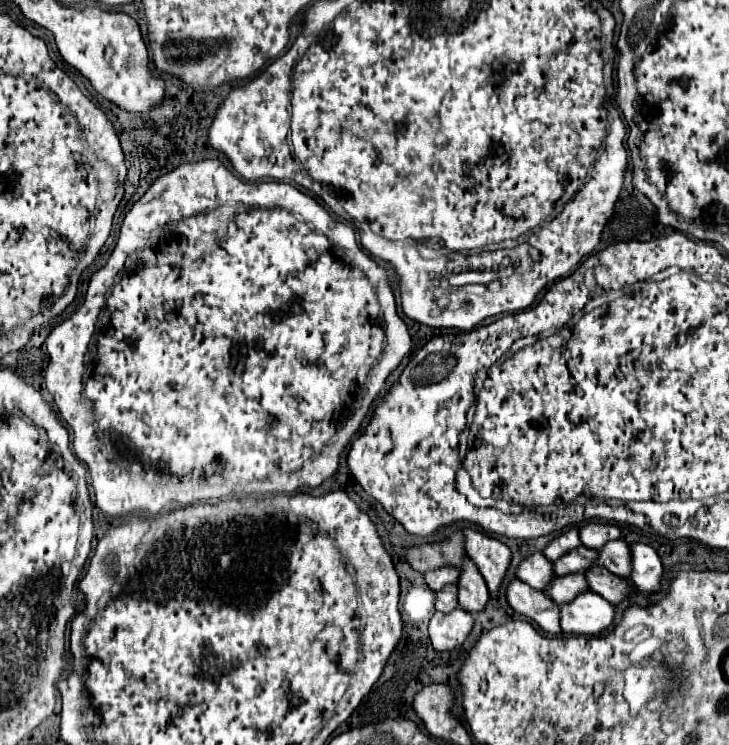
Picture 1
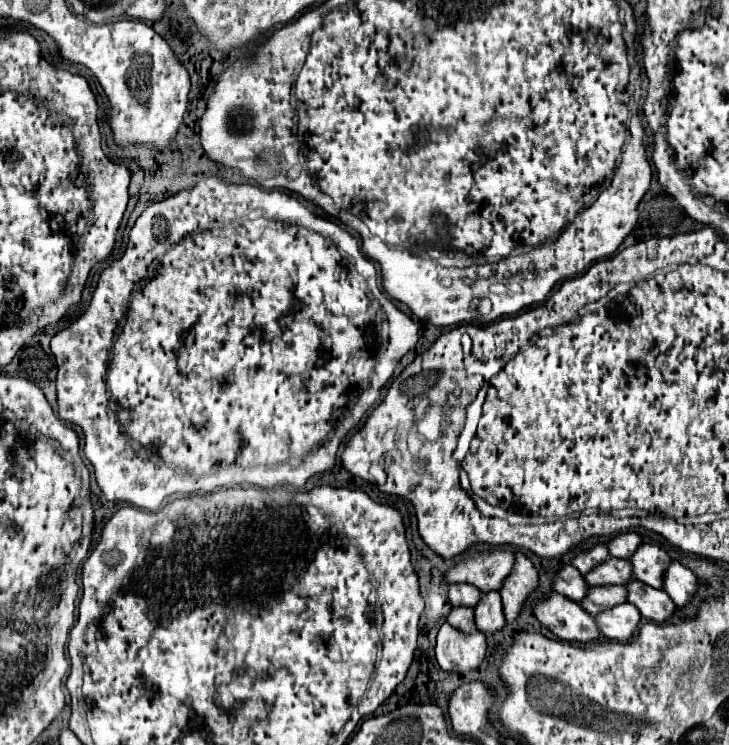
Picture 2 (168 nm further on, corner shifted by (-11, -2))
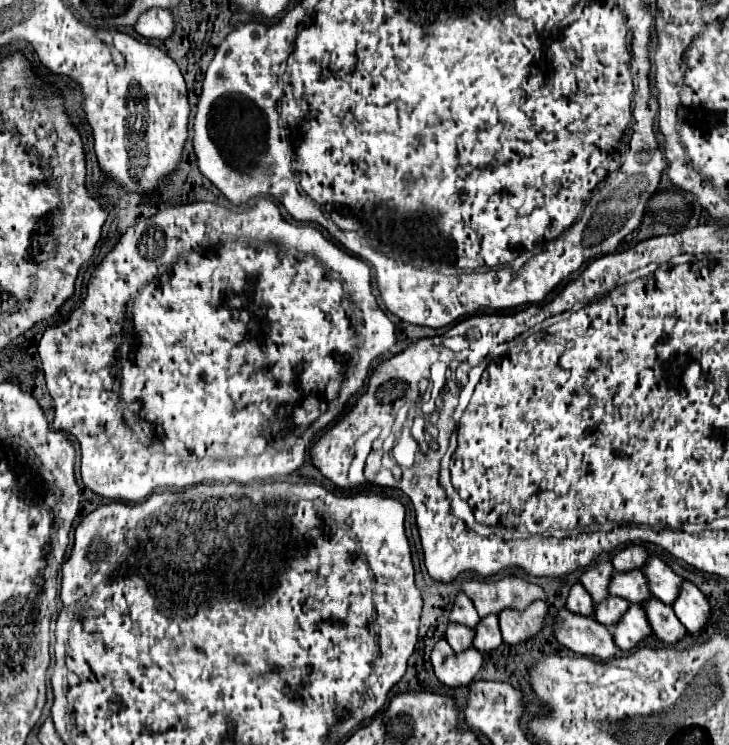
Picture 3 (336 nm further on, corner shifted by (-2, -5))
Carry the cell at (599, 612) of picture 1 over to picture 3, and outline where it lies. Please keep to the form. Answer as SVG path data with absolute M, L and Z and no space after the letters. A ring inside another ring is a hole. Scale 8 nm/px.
M632 604L628 612L624 614L624 618L612 628L612 634L614 634L614 642L624 652L634 650L638 644L648 640L652 636L652 628L650 628L644 608Z

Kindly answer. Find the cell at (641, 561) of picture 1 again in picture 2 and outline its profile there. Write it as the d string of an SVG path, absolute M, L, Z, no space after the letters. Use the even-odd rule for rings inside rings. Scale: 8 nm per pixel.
M673 561L663 575L663 591L673 599L675 605L683 607L689 603L691 595L695 593L697 583L695 583L695 575L683 567L681 563Z

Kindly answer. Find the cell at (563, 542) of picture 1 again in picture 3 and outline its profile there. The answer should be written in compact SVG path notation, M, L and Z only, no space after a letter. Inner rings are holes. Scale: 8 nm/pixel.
M602 562L602 564L594 566L594 568L588 568L582 574L580 582L590 592L590 596L594 598L594 602L598 604L598 602L602 602L602 598L608 598L610 596L610 594L606 594L606 586L610 584L610 578L612 576L614 576L612 564L610 562Z

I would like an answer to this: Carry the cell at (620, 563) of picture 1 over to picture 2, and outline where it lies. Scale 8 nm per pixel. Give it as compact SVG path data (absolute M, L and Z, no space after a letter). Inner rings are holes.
M643 543L637 547L635 555L629 561L633 567L635 579L639 579L655 589L663 587L663 573L667 569L667 563L671 563L671 559L661 547Z

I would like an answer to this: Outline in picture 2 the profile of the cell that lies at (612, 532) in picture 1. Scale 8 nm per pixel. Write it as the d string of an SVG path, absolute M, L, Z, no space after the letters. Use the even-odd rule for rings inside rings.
M627 531L627 533L619 533L617 537L613 537L607 543L607 549L609 549L609 555L613 555L613 557L629 559L635 553L635 549L639 547L639 543L641 543L641 537L633 531Z

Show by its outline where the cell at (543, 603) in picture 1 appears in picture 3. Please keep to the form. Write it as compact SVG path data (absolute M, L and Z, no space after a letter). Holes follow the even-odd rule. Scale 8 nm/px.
M560 610L554 620L554 636L568 650L592 656L598 660L610 660L620 656L620 650L606 626L594 618L572 614L570 610Z

